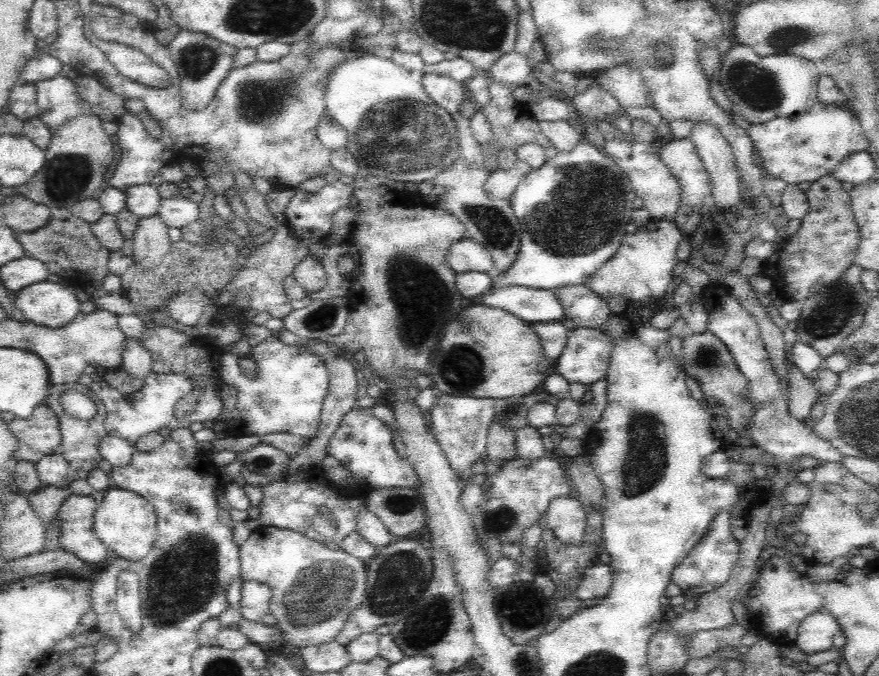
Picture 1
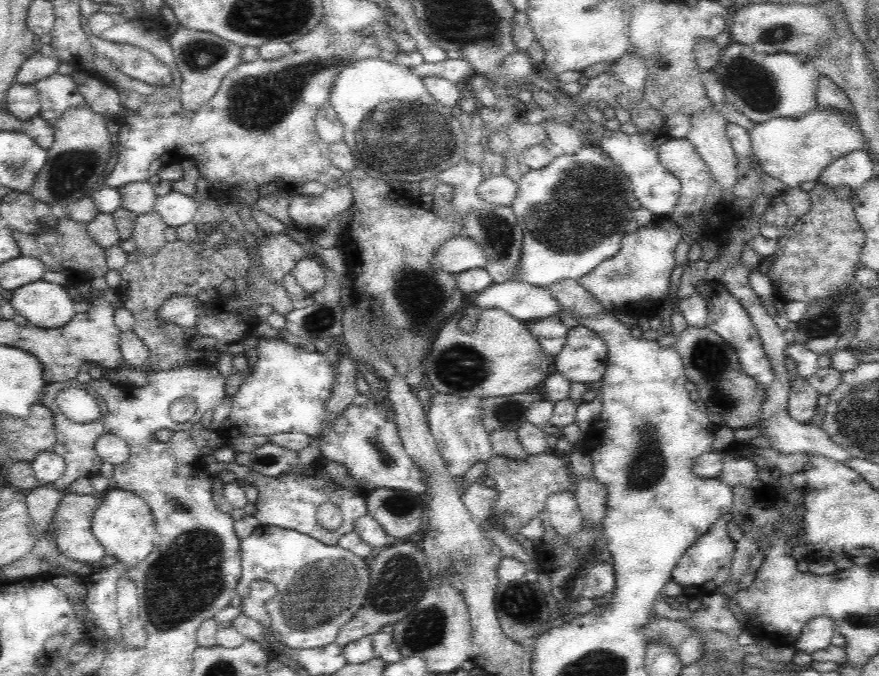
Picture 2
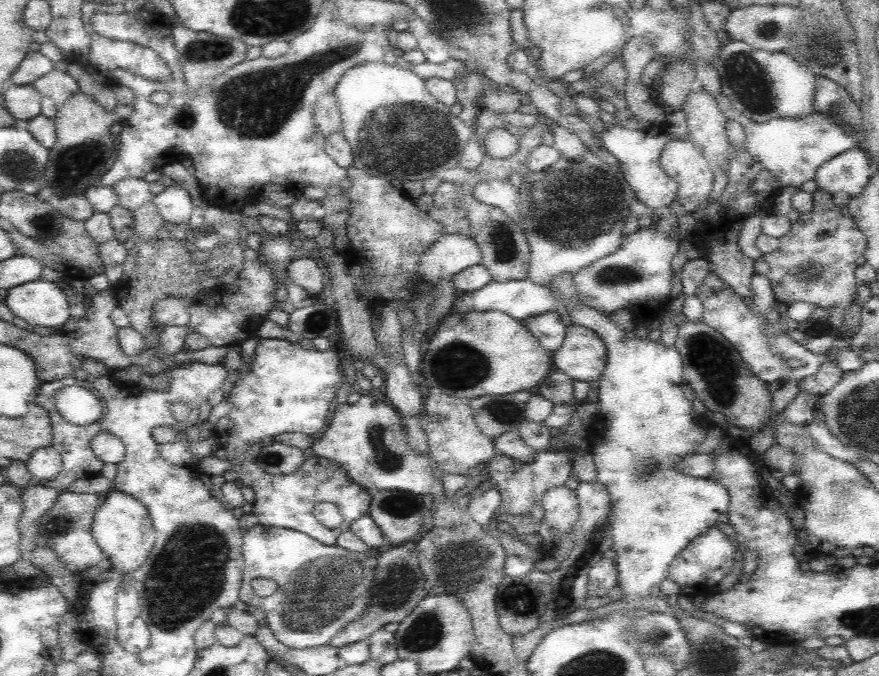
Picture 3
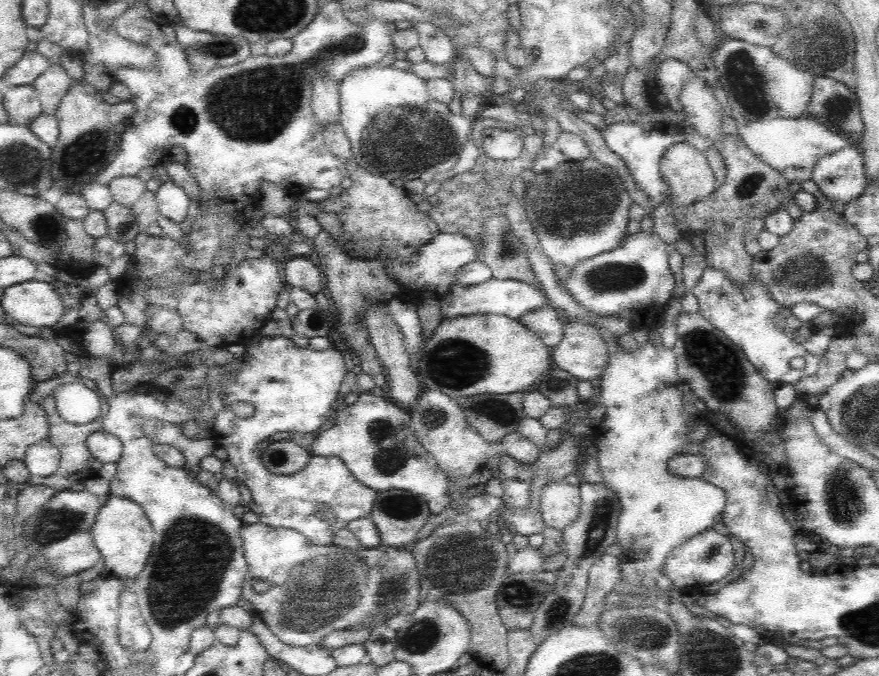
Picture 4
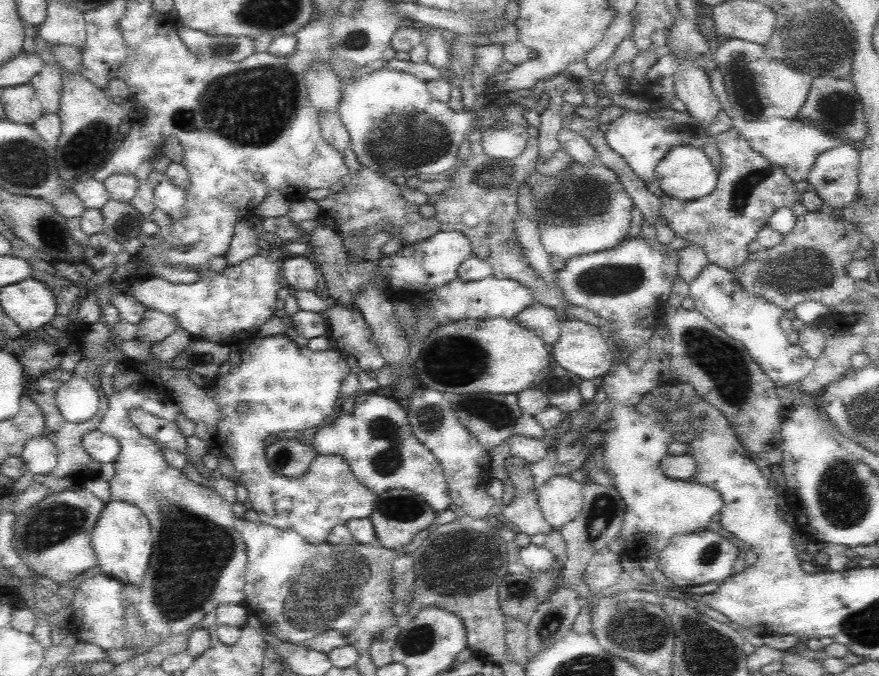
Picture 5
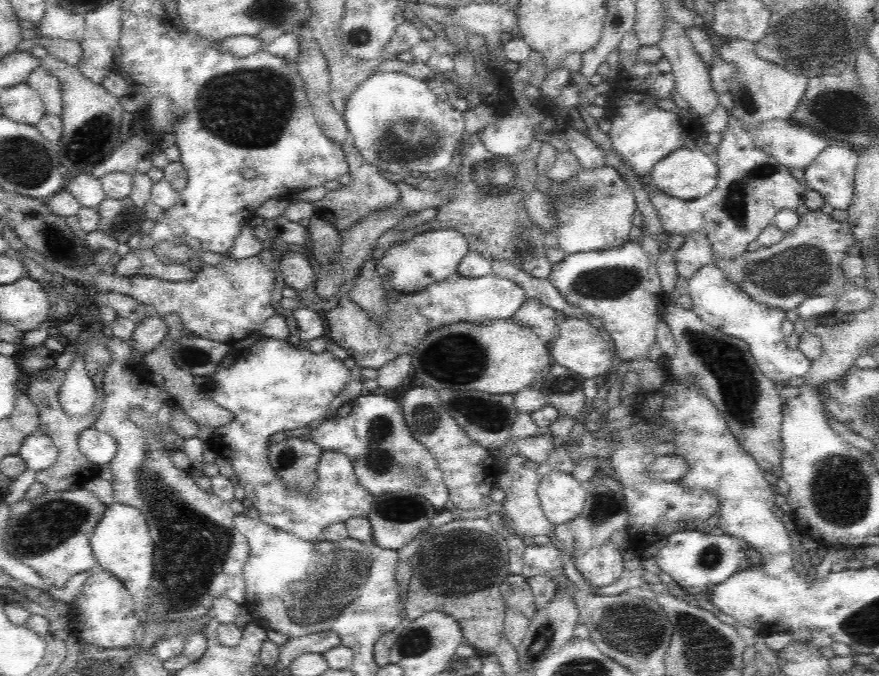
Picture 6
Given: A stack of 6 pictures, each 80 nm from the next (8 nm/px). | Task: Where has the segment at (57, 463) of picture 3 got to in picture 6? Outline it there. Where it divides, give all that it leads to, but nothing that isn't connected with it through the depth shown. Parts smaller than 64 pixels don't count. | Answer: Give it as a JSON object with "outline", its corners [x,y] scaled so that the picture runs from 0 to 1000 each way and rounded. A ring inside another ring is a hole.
{"outline":[[[41,635],[34,645],[30,645],[22,666],[31,692],[43,700],[52,697],[64,685],[67,666],[60,657],[59,648]]]}

